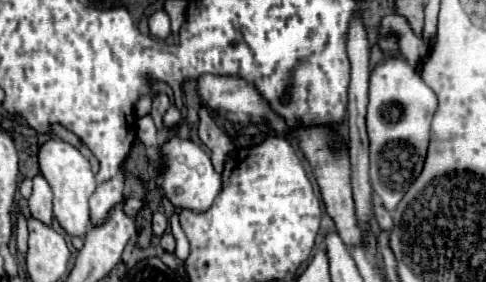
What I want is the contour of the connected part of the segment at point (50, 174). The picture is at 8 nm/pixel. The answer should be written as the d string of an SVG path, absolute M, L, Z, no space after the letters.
M51 139L39 149L39 171L47 179L47 183L53 189L53 215L59 221L59 225L71 235L71 237L83 237L87 229L91 227L89 217L89 197L97 187L95 175L91 171L89 161L69 143L61 139Z

